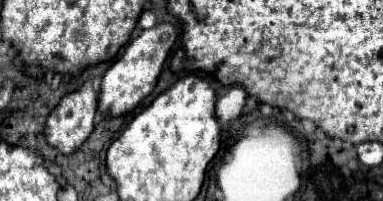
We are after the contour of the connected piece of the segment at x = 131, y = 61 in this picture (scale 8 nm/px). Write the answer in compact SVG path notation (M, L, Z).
M162 22L148 30L142 30L142 34L124 48L124 54L114 60L100 84L98 108L104 116L120 116L132 112L140 104L140 100L144 100L154 90L162 66L170 54L170 48L176 42L176 36L176 26L170 22Z

